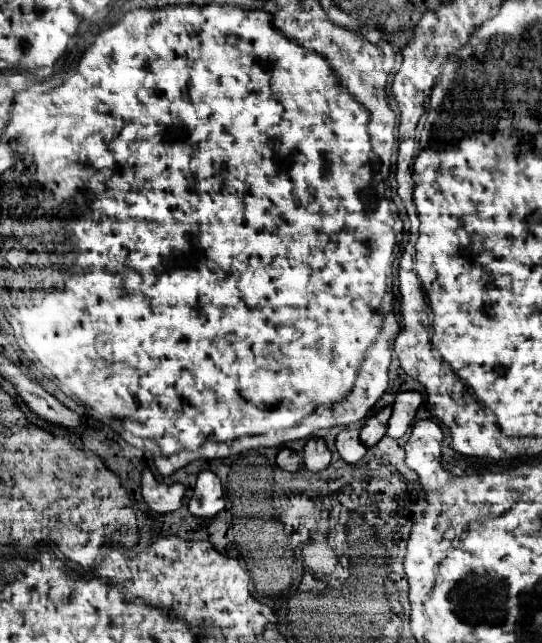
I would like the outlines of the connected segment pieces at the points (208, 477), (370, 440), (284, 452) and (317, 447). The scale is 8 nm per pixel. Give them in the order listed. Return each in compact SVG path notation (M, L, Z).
M201 471L193 489L193 497L189 499L189 511L207 519L221 509L225 509L225 493L219 477L211 471Z
M383 407L381 411L373 413L363 429L361 429L361 441L365 447L373 447L379 443L379 439L385 435L385 429L387 429L387 419L391 417L391 407Z
M283 447L283 449L279 449L279 453L277 453L277 465L279 465L281 469L285 469L285 471L295 473L295 471L301 469L301 455L299 455L297 451L289 449L289 447Z
M311 437L303 449L303 463L309 471L323 471L331 463L331 451L321 437Z

